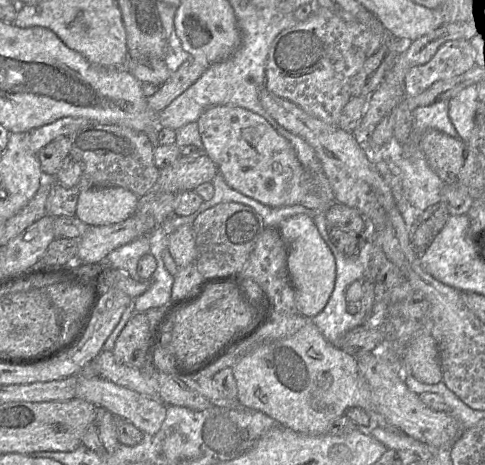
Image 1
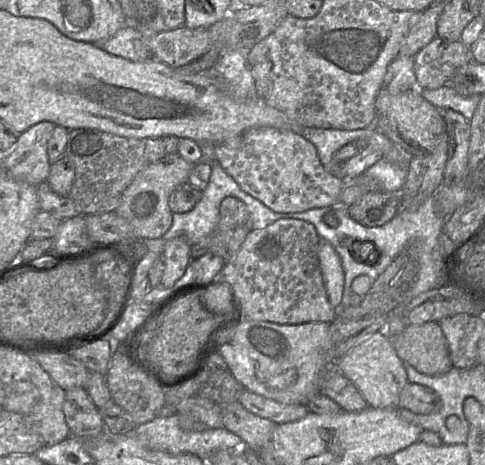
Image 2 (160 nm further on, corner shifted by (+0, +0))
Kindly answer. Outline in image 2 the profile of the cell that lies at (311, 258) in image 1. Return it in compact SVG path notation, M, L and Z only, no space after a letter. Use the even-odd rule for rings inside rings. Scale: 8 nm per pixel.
M321 238L317 255L328 300L336 309L341 302L344 287L344 271L341 259L333 246Z

